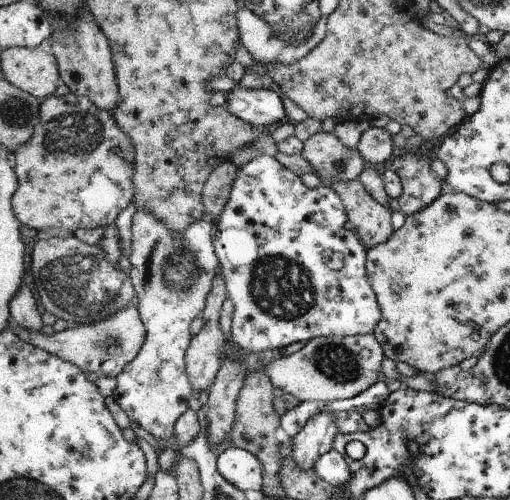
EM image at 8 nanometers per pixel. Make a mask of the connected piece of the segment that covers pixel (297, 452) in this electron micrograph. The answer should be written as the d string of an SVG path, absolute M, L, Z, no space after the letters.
M322 411L304 425L292 438L292 457L304 470L312 469L323 454L334 448L334 440L339 433L335 413Z

